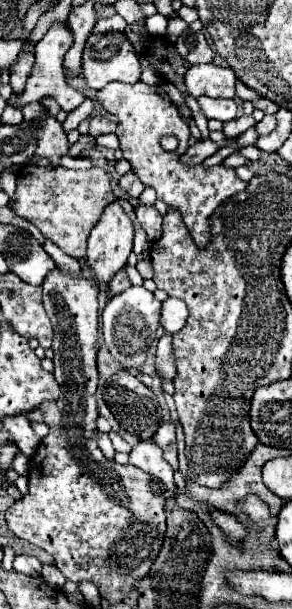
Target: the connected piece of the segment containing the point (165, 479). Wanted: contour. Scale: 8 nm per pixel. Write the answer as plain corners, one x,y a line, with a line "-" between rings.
141,440
133,446
131,450
131,464
157,476
167,490
175,492
175,482
173,482
173,468
169,466
169,462
165,462
163,458
163,450
157,446
157,442
153,440

